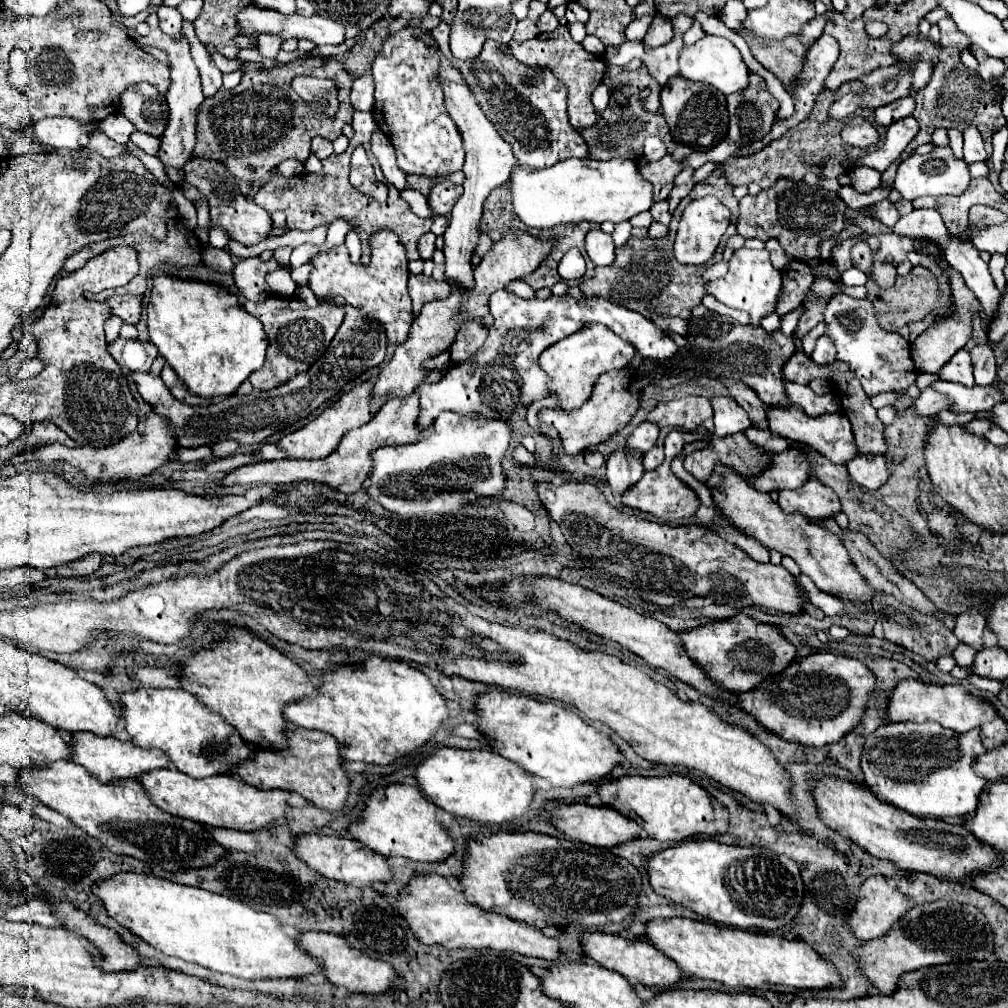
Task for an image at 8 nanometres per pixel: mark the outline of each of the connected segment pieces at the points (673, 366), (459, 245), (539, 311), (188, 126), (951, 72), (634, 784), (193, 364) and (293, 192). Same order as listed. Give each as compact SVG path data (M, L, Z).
M699 304L693 308L691 322L687 322L689 328L685 336L687 346L679 348L679 352L673 356L673 360L667 360L667 364L651 364L649 360L643 360L637 368L633 368L631 392L639 392L645 386L673 388L693 378L709 376L709 378L733 378L747 384L751 390L757 392L757 396L765 406L789 404L783 382L783 364L787 362L789 356L795 354L795 344L791 340L791 334L797 326L801 312L805 312L803 304L781 318L781 328L787 328L787 336L781 330L769 336L761 326L757 328L751 324L741 326L733 318L719 316L717 312L711 312L703 304Z
M441 56L439 78L441 78L441 84L443 84L447 110L449 110L451 118L455 120L455 124L457 124L461 136L463 136L463 146L465 146L465 152L467 152L465 164L463 164L463 172L465 172L463 188L465 188L465 192L457 200L457 204L453 206L451 224L449 224L447 232L443 234L443 238L445 238L445 246L443 246L445 274L447 274L447 280L459 280L461 286L471 288L473 286L471 256L475 254L475 246L477 246L479 234L481 234L483 202L491 194L491 190L495 190L497 186L501 186L501 184L505 184L509 180L509 174L517 166L517 160L515 160L515 156L511 152L511 146L499 136L495 126L485 118L485 114L477 106L477 102L475 102L471 90L467 88L463 76L443 56Z
M499 290L491 296L489 310L495 322L489 330L487 342L475 352L475 356L465 362L451 364L451 368L443 374L439 382L421 384L419 388L415 388L417 396L421 396L421 414L417 420L419 430L427 430L445 410L465 418L507 422L515 410L529 408L531 402L543 400L551 392L547 388L549 378L539 368L541 352L547 350L551 344L559 342L561 338L575 334L587 322L605 324L617 336L629 340L643 358L661 362L677 352L675 342L667 338L649 318L619 304L611 304L603 298L575 300L571 296L549 296L545 300L523 300L515 294Z
M129 29L128 33L141 46L153 46L161 48L167 52L169 56L169 64L171 64L171 86L167 90L167 104L169 104L169 124L161 136L161 150L159 150L159 158L161 162L181 168L195 146L195 124L197 124L197 112L201 102L205 100L203 92L201 92L201 78L199 78L199 70L193 62L191 56L191 44L189 40L181 34L179 40L171 40L171 36L160 36L160 30L152 30L147 36L140 36L135 30Z
M943 18L939 20L939 30L941 30L941 42L943 42L943 54L939 56L939 64L935 66L933 70L933 76L929 80L929 84L925 88L921 88L915 96L915 112L913 116L917 118L919 122L919 134L915 136L915 140L911 142L911 146L903 152L903 158L909 156L909 152L919 146L919 144L925 144L925 142L931 142L931 134L933 130L939 126L939 128L957 128L957 130L967 130L969 126L975 126L979 128L983 140L985 140L985 146L987 146L987 152L991 154L991 136L1001 130L1007 122L1001 114L1001 98L1003 98L1003 90L997 90L993 88L991 92L991 86L983 82L983 78L975 72L975 70L969 70L961 64L959 60L959 52L961 48L969 46L969 40L959 32L959 28L955 26L955 22L951 22L949 18Z
M623 776L605 782L599 788L599 796L603 804L615 808L625 816L631 816L643 826L649 838L661 842L673 840L677 842L697 834L719 836L729 830L729 810L723 804L719 804L705 788L701 788L699 784L685 776L659 776L659 778Z
M161 272L153 280L147 306L151 342L187 390L209 402L231 396L265 362L267 334L261 322L247 314L235 300L233 294L203 282L173 280Z
M347 150L341 156L329 156L323 160L323 168L335 168L335 174L329 172L321 172L321 174L305 174L305 176L293 176L293 178L279 178L273 176L267 186L261 188L261 198L259 192L255 194L255 202L267 210L269 214L275 210L283 210L287 214L287 228L297 228L297 230L311 230L315 226L321 224L331 224L337 218L345 218L351 220L353 224L357 224L357 234L363 242L363 256L361 256L361 264L367 264L369 260L369 236L373 236L379 230L391 230L395 232L401 240L403 246L407 250L407 260L419 260L419 252L417 252L417 240L421 234L431 230L433 218L419 218L417 214L411 212L409 204L399 196L399 190L389 184L389 198L385 202L377 202L369 196L365 196L363 192L359 192L351 182L349 182L349 160L351 160L351 152Z

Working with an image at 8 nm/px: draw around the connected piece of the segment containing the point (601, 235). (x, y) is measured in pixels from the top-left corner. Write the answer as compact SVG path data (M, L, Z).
M589 230L585 238L585 250L587 256L595 266L609 266L615 260L615 246L609 234L601 230Z

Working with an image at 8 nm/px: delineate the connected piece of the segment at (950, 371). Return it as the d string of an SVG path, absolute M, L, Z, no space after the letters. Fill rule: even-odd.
M961 348L953 360L949 360L941 372L937 374L939 378L947 380L947 382L957 382L957 384L963 384L963 386L973 386L973 372L971 372L971 358L969 358L969 352L965 348Z

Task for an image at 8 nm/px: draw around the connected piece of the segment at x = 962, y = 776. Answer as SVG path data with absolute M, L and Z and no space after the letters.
M935 722L885 724L867 736L861 754L865 784L883 802L889 802L917 818L969 816L989 780L973 772L975 758L987 752L979 732L957 734Z

